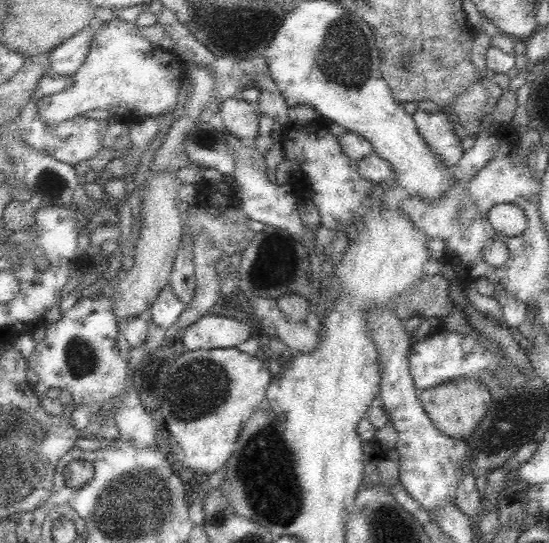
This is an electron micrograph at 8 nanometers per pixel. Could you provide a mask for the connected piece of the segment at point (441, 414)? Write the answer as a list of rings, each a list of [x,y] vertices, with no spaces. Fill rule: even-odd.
[[[482,378],[448,380],[432,388],[419,392],[419,402],[432,424],[444,434],[456,439],[468,438],[472,430],[480,424],[486,410],[492,408],[490,391],[482,384]]]

